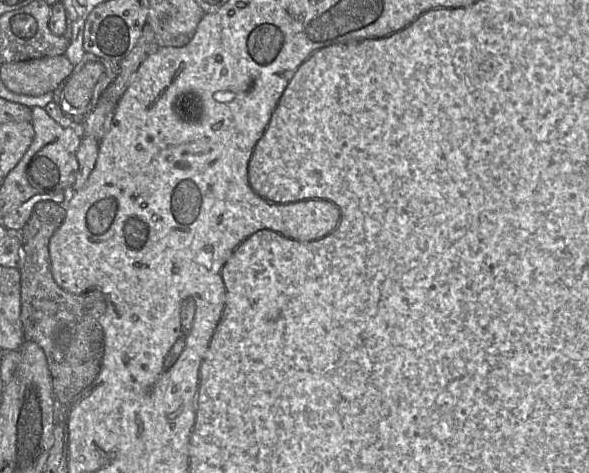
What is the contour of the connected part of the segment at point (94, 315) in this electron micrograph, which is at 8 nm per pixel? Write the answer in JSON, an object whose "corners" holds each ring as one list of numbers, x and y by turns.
{"corners":[[52,201,38,202,32,214,17,236,22,242,23,264,21,273,21,322,24,340,36,342,44,351,52,377,56,401,64,407,71,407,72,401,88,388,99,373,104,351,104,329,102,316,106,304,100,294,76,295,63,290,54,280,51,271,49,242,66,217,66,208]]}

